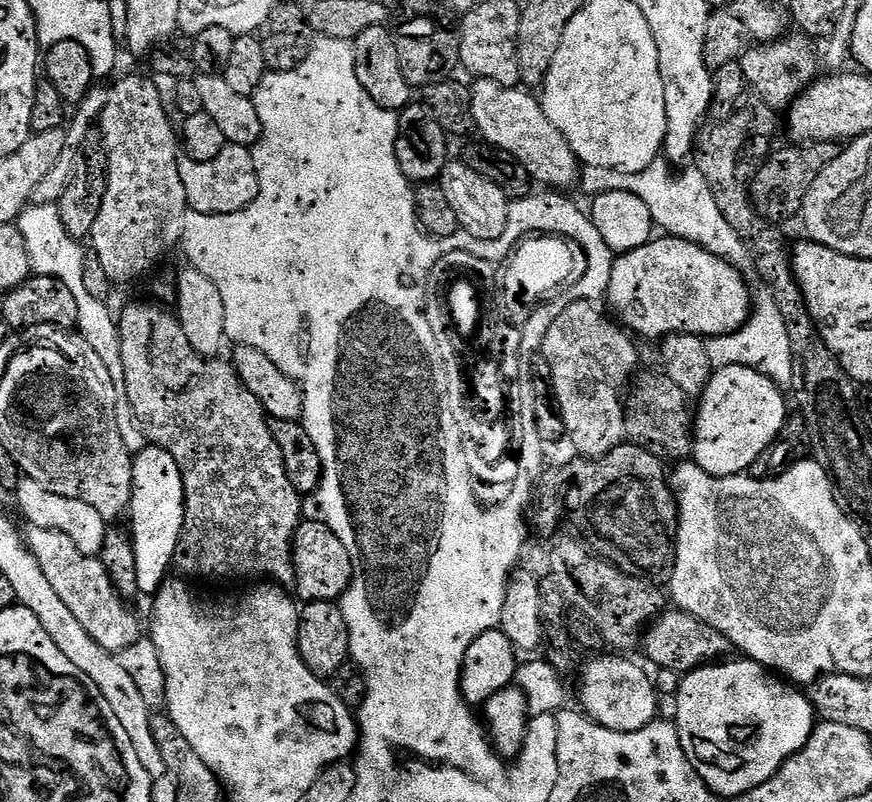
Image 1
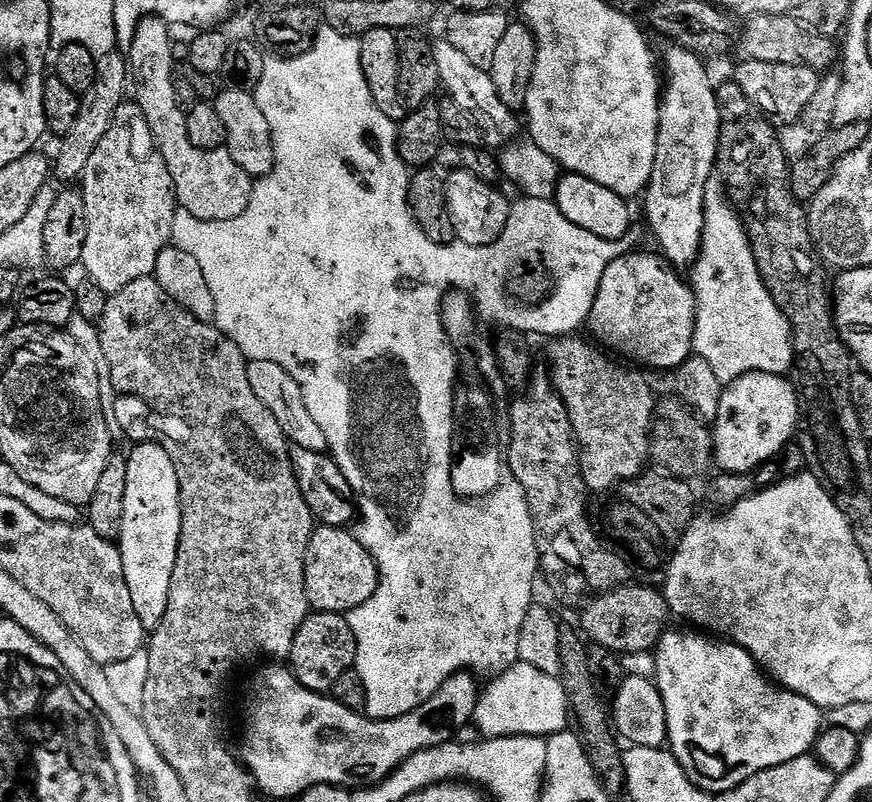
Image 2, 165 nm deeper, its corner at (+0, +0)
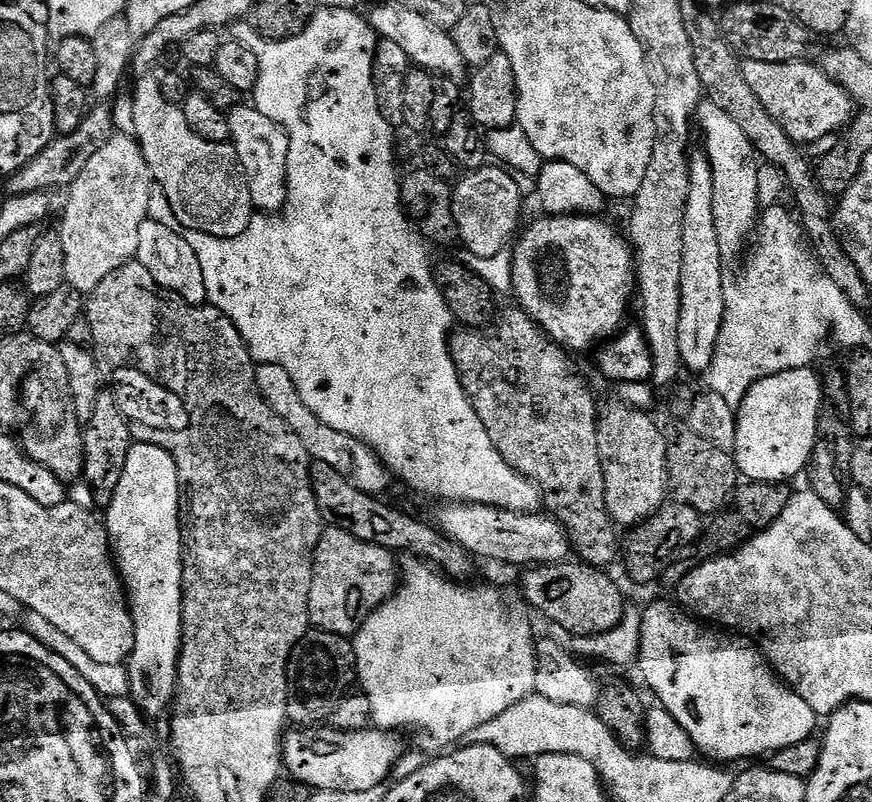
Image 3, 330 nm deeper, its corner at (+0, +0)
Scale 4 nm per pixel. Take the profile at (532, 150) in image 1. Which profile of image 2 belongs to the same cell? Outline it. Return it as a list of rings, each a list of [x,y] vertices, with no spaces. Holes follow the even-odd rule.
[[[440,38],[440,41],[437,39],[432,49],[434,62],[438,62],[438,74],[443,91],[448,91],[445,92],[447,99],[462,106],[462,110],[466,110],[466,114],[474,118],[483,143],[492,150],[500,150],[513,143],[519,137],[516,135],[522,132],[522,124],[521,121],[520,124],[516,121],[517,113],[508,108],[506,102],[502,102],[492,81],[491,71],[474,66],[474,62],[470,62],[470,58],[460,53],[447,38]]]

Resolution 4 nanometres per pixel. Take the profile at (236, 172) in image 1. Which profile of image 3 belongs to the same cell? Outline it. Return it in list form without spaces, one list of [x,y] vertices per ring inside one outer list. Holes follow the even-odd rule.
[[[144,74],[137,80],[140,81],[132,92],[131,131],[140,141],[140,149],[148,163],[148,170],[152,173],[155,187],[160,188],[162,194],[166,194],[175,223],[181,229],[198,230],[214,238],[238,238],[238,234],[242,234],[252,221],[254,209],[248,199],[248,184],[244,180],[244,171],[240,169],[231,143],[215,144],[206,142],[206,138],[198,138],[198,134],[194,134],[186,122],[183,107],[166,102],[166,98],[162,98],[162,86],[155,75],[152,77],[152,74]]]

